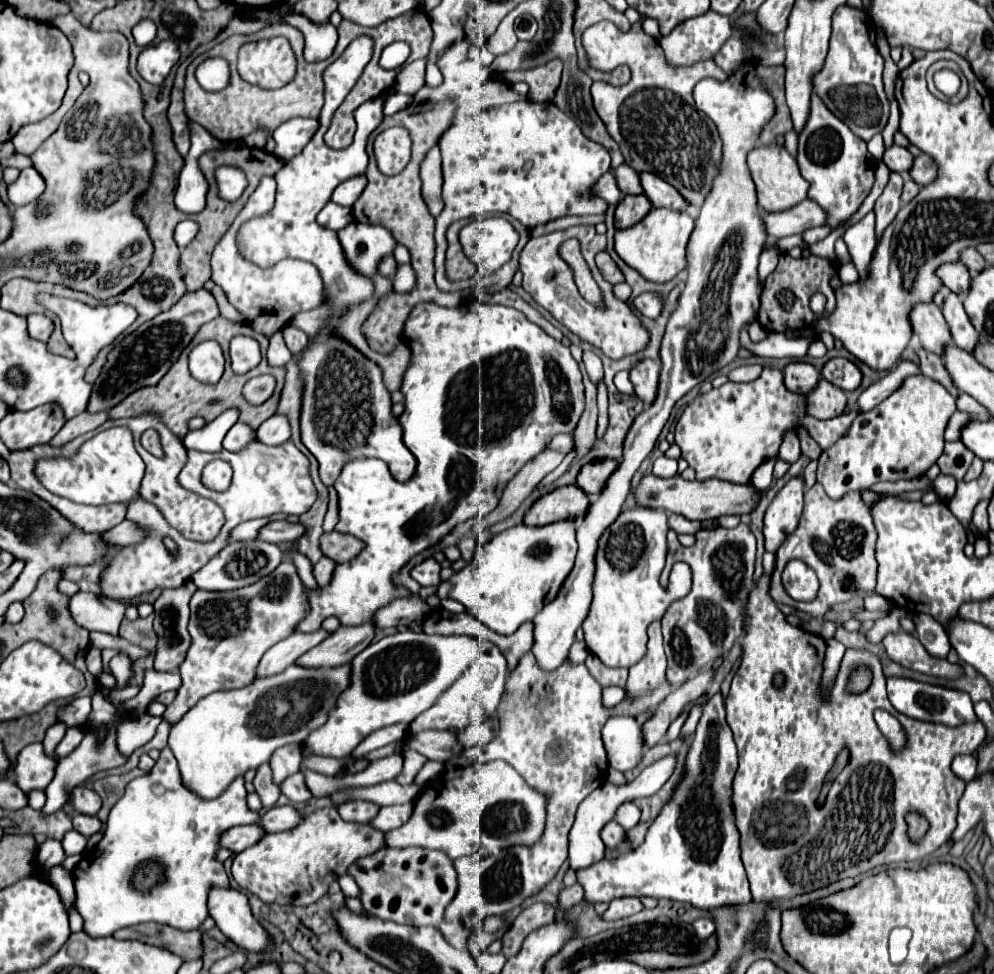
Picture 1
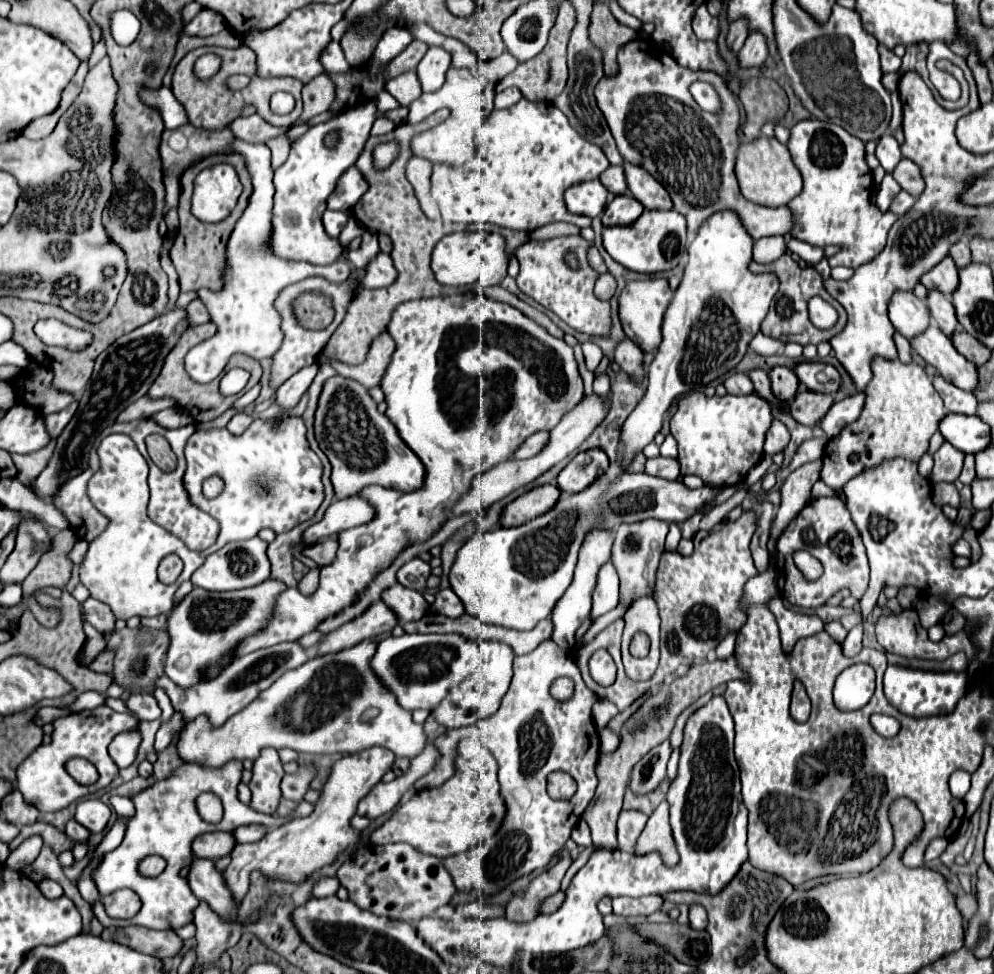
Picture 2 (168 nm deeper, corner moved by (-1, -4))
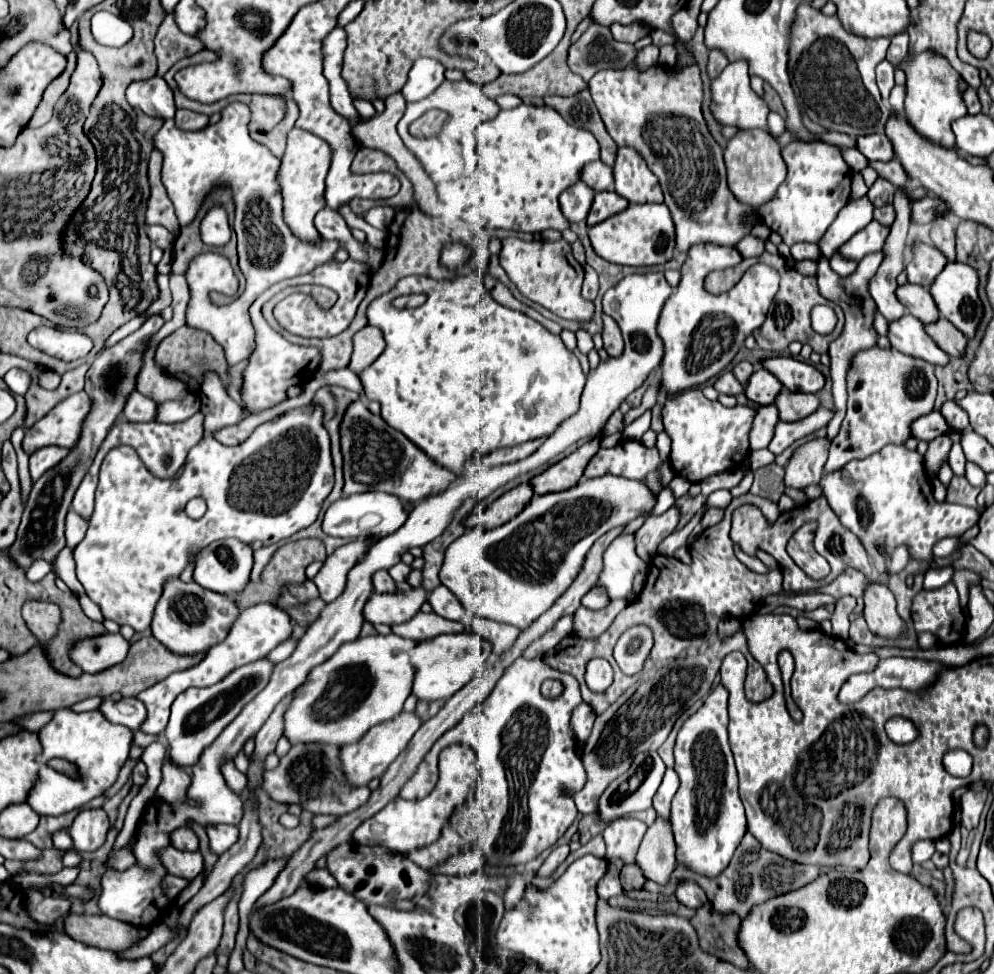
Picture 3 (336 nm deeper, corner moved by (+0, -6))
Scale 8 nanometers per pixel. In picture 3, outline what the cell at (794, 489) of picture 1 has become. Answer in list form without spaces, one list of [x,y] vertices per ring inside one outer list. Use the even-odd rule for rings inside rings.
[[[813,438],[795,448],[785,468],[785,484],[799,490],[809,484],[817,484],[823,476],[829,444],[829,438]]]

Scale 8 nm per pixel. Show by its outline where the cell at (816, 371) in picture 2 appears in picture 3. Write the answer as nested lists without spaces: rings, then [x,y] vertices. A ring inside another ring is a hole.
[[[791,356],[765,358],[761,360],[761,366],[793,392],[819,392],[825,384],[823,374],[815,366]]]

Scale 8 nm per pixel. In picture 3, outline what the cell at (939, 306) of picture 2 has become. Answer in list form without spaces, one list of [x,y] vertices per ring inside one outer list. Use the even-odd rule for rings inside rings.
[[[907,282],[897,288],[895,296],[909,310],[909,314],[919,318],[923,324],[935,322],[939,318],[939,312],[935,308],[935,302],[931,300],[931,294],[927,292],[927,288]]]

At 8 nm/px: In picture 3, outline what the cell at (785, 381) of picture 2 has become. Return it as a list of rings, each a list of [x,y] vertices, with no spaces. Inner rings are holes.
[[[757,368],[745,386],[745,396],[749,402],[755,404],[773,404],[775,392],[779,392],[783,386],[775,376],[771,376],[767,370]]]

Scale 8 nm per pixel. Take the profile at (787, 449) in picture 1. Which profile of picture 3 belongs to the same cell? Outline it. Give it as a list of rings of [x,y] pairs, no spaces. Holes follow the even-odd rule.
[[[773,404],[755,408],[753,426],[749,430],[749,446],[751,446],[751,450],[767,448],[767,444],[771,442],[771,436],[773,436],[773,430],[775,430],[777,422],[779,422],[779,416],[777,416]]]

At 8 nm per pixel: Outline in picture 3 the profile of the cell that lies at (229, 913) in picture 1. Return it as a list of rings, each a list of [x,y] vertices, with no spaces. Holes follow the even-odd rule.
[[[167,846],[167,848],[161,848],[157,852],[157,856],[159,856],[161,864],[165,866],[167,874],[193,880],[199,872],[203,872],[201,852],[185,852],[185,850],[177,850],[173,846]]]

